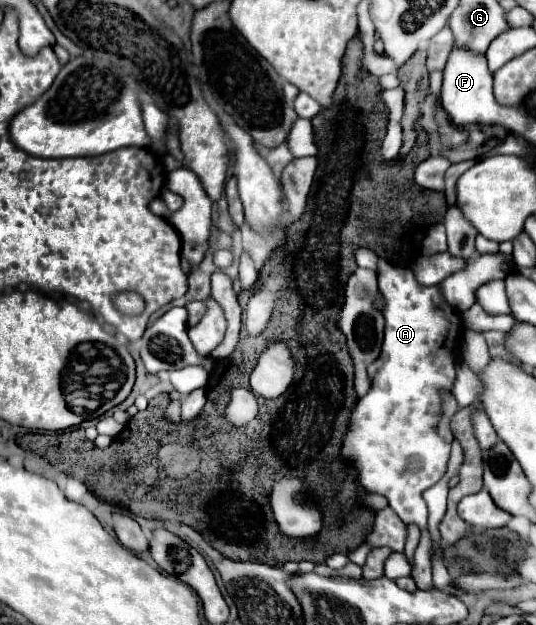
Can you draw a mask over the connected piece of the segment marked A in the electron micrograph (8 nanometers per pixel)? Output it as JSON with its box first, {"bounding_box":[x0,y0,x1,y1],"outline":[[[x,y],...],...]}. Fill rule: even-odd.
{"bounding_box":[341,260,463,590],"outline":[[[379,260],[377,278],[379,278],[381,296],[385,300],[385,306],[383,306],[383,318],[385,318],[383,350],[381,350],[379,358],[373,364],[369,364],[369,368],[367,368],[369,380],[371,380],[371,390],[367,392],[367,396],[357,400],[355,412],[349,422],[349,432],[345,434],[345,440],[343,440],[341,456],[345,460],[353,462],[355,472],[357,472],[357,480],[365,490],[385,496],[389,500],[389,506],[395,510],[395,514],[403,522],[419,524],[421,539],[414,553],[411,576],[418,589],[427,590],[432,587],[432,540],[429,540],[429,532],[427,532],[427,506],[425,506],[421,494],[423,494],[423,490],[437,484],[447,470],[451,446],[445,444],[437,436],[435,424],[439,422],[439,414],[441,414],[439,390],[449,390],[455,380],[451,352],[453,352],[453,346],[461,338],[463,324],[459,318],[459,312],[441,298],[439,286],[431,286],[431,288],[421,286],[409,268],[391,266],[387,260]]]}

